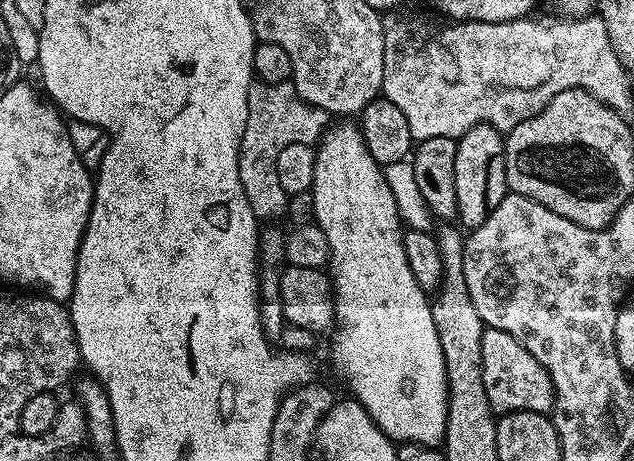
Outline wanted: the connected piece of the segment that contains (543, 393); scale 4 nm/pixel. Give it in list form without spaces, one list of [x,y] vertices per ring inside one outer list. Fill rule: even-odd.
[[[489,327],[482,331],[484,355],[484,391],[488,391],[488,403],[495,414],[501,415],[531,409],[549,414],[554,408],[555,386],[550,372],[522,345],[518,338],[499,329]]]

